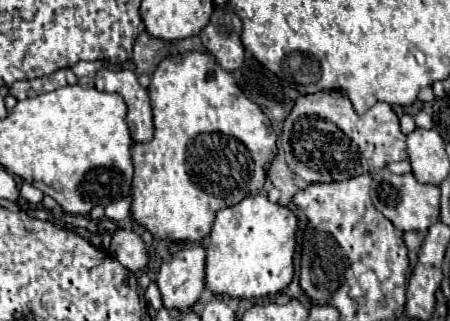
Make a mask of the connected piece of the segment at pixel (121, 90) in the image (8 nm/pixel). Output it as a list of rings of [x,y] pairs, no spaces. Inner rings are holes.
[[[101,69],[95,75],[97,91],[115,91],[127,105],[127,125],[133,141],[151,141],[153,137],[153,115],[147,89],[137,81],[131,69]]]

